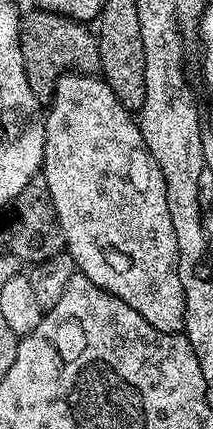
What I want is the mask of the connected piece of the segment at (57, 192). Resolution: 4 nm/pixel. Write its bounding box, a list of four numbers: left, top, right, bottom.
[43,73,185,334]

